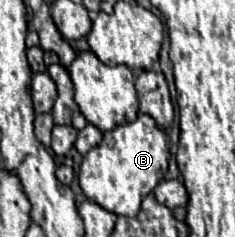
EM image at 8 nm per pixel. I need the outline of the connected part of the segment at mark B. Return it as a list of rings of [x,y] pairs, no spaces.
[[[138,113],[136,121],[106,131],[102,143],[98,143],[90,153],[84,155],[78,182],[90,201],[116,215],[134,217],[140,209],[142,199],[164,179],[168,171],[168,159],[170,151],[164,129],[160,129],[150,115]]]

